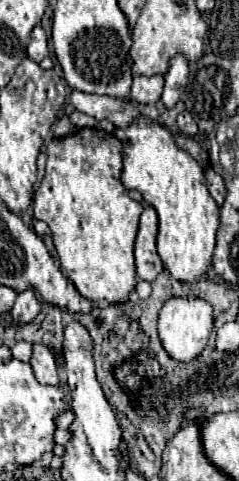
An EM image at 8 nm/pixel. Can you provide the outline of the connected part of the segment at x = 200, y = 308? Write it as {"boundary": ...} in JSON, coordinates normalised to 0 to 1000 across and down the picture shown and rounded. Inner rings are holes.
{"boundary":[[[724,620],[707,624],[665,653],[665,703],[690,732],[741,753],[799,753],[866,719],[874,694],[891,686],[891,640],[858,624],[782,624]]]}

